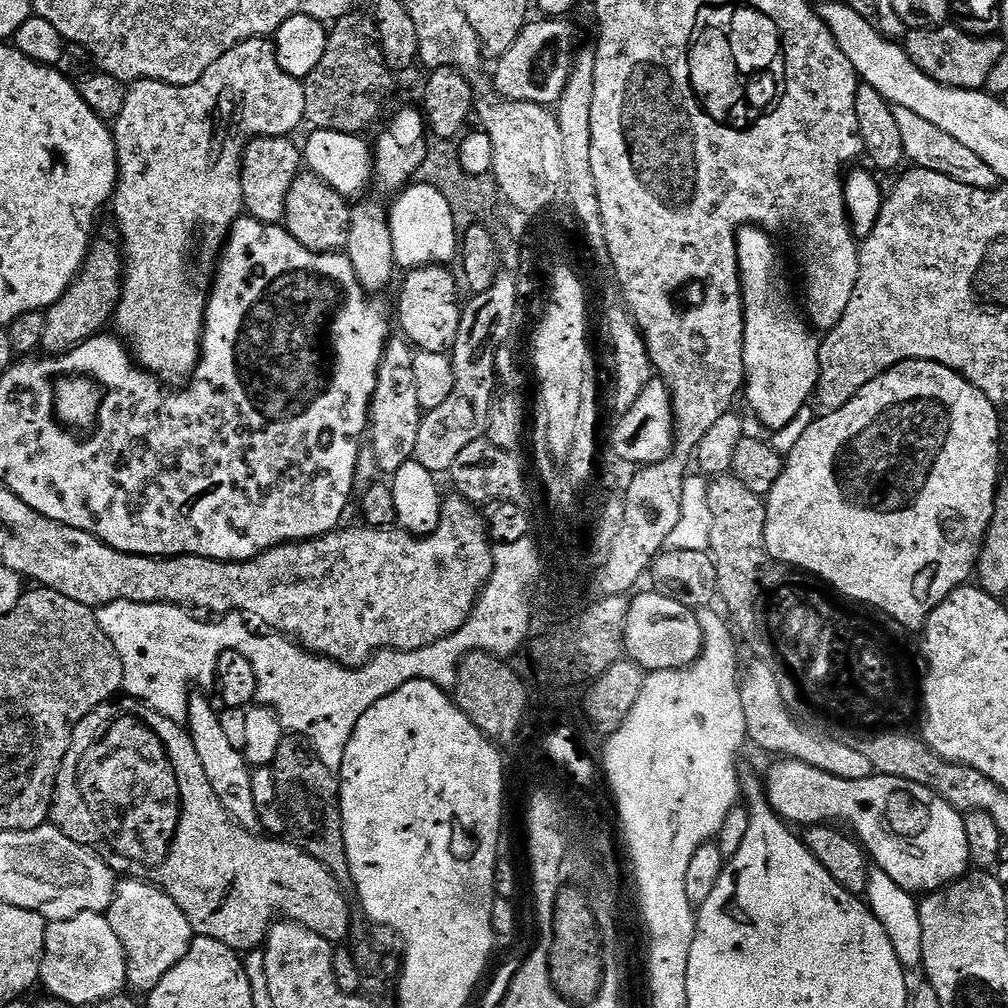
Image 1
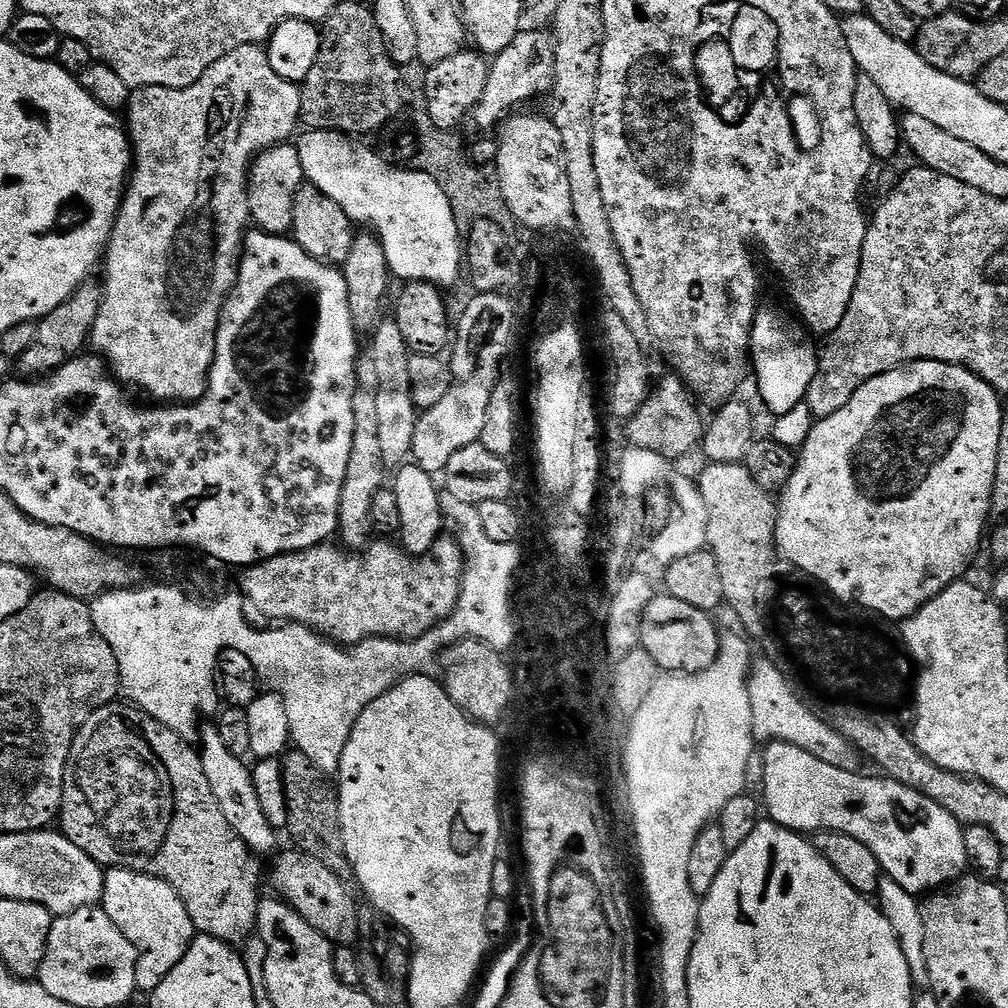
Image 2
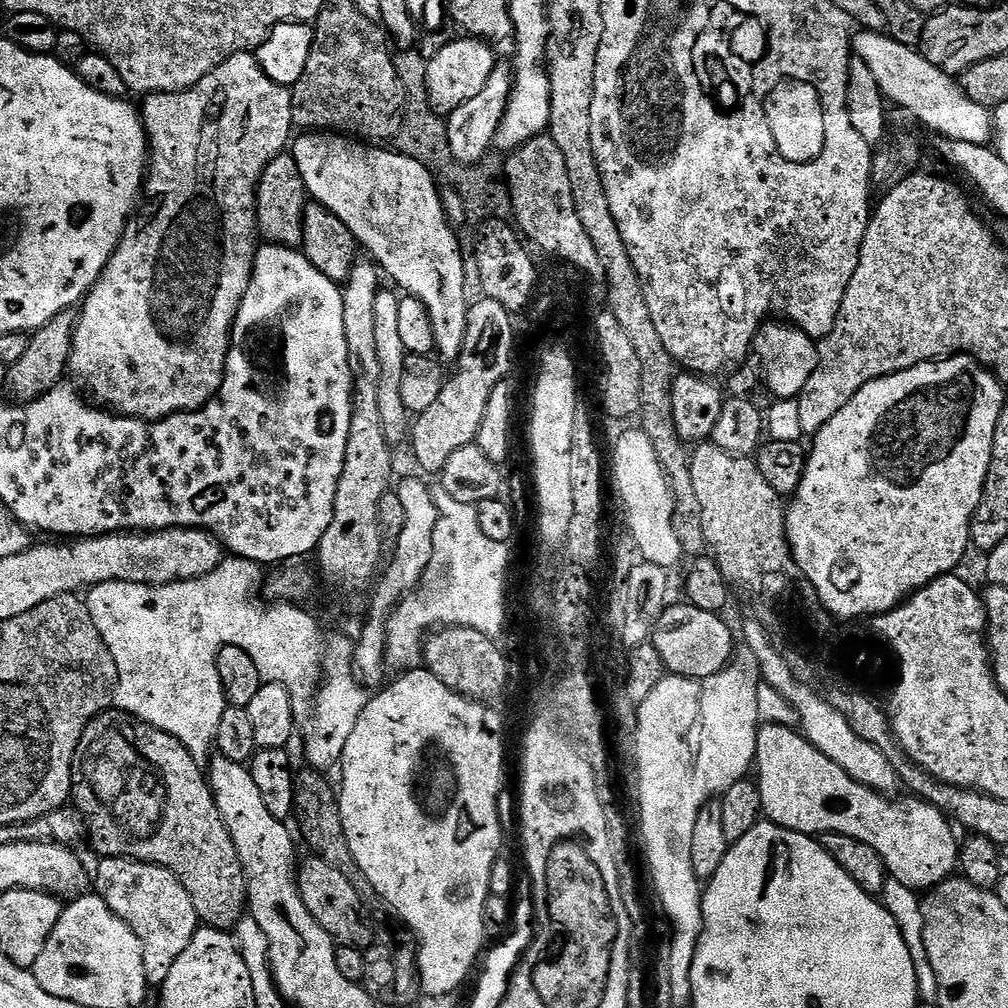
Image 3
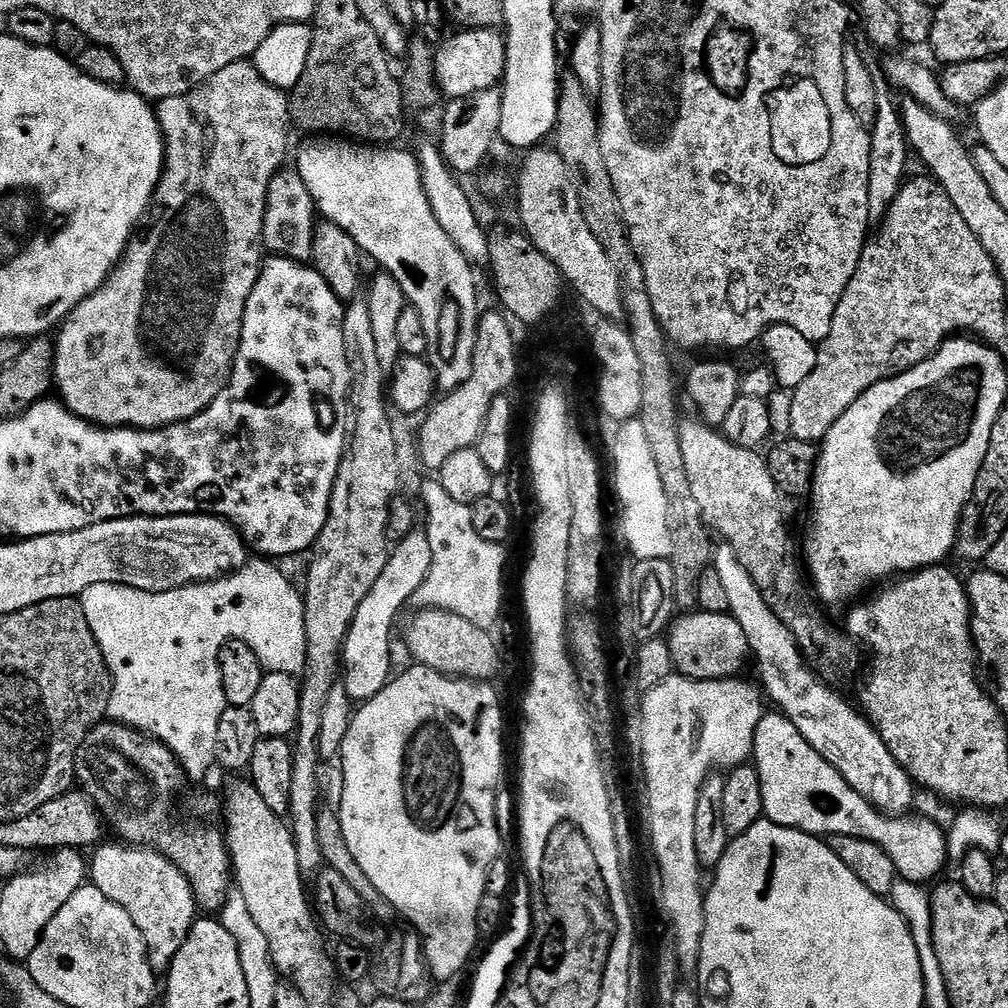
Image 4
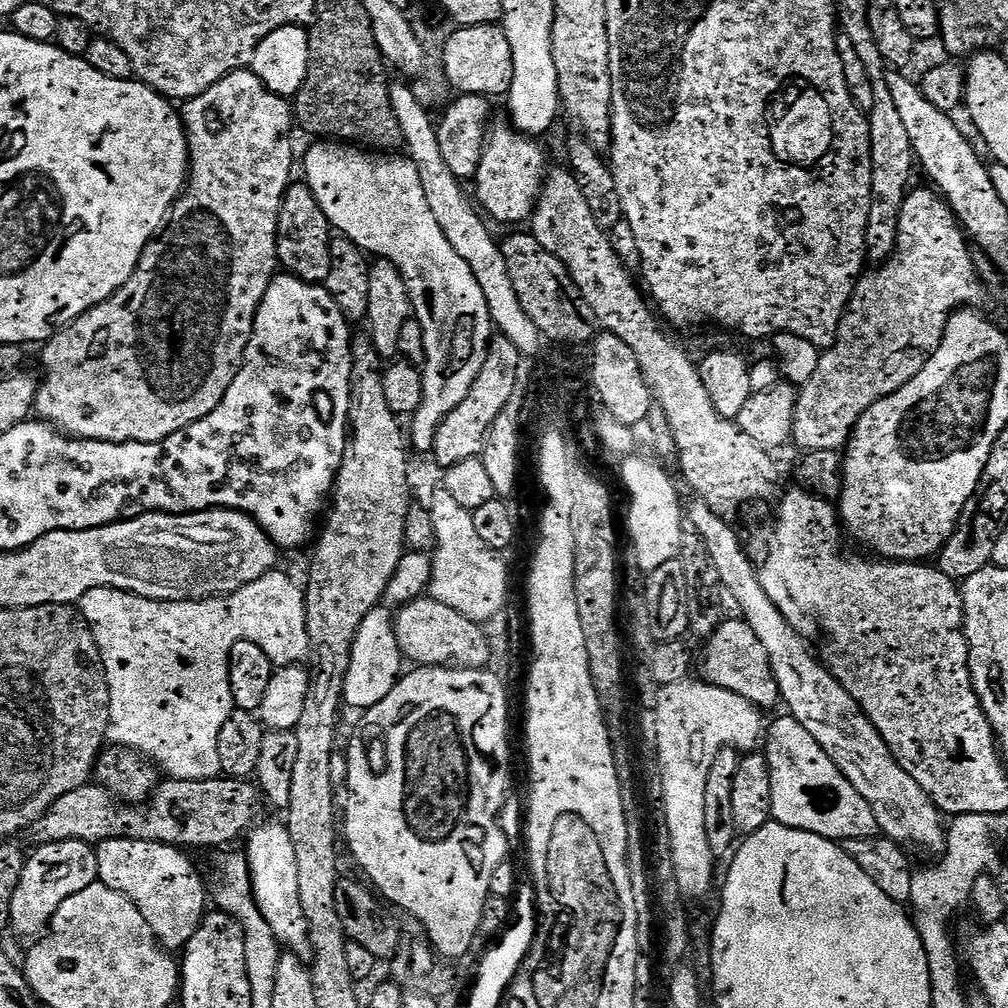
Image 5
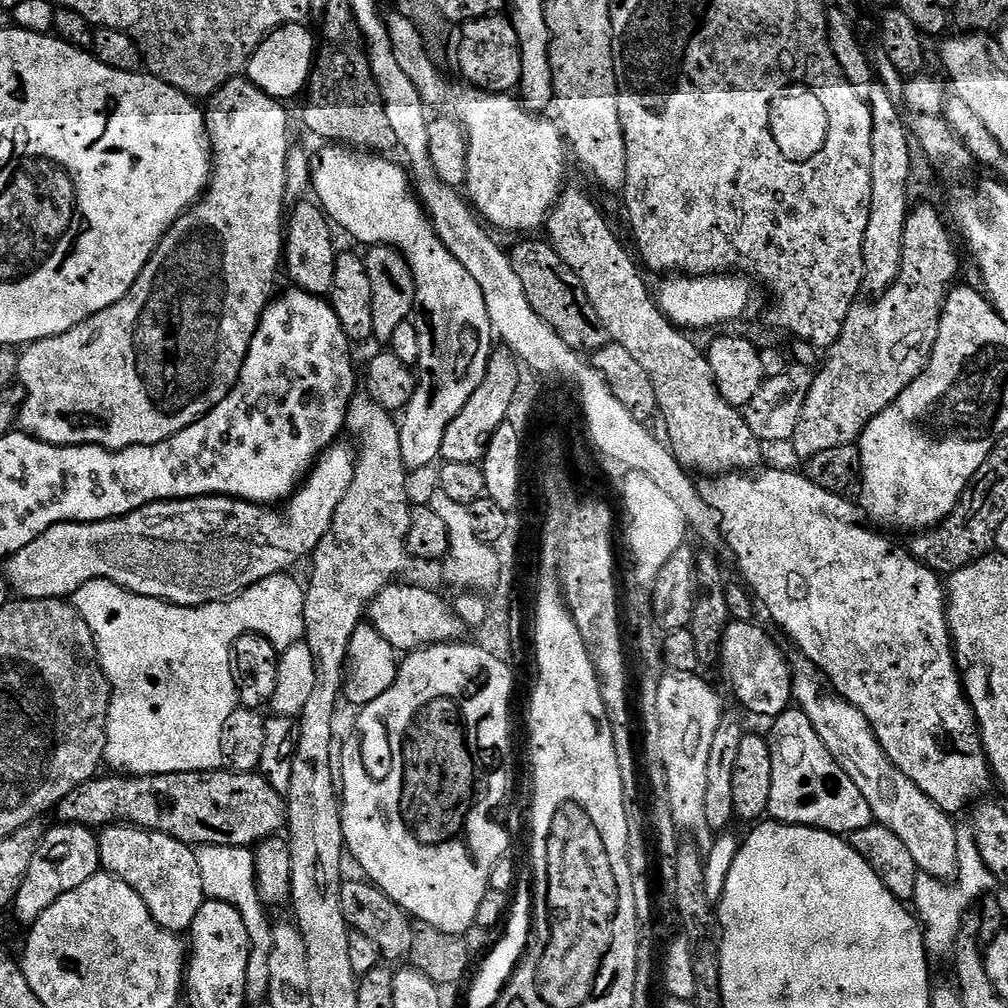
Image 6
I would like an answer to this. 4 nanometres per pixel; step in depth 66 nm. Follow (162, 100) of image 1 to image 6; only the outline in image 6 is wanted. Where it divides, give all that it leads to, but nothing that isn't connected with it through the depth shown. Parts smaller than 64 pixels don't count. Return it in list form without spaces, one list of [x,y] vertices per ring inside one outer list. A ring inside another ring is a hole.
[[[247,78],[228,80],[217,89],[207,104],[206,127],[212,149],[212,178],[204,195],[183,216],[179,216],[172,227],[164,233],[160,244],[146,262],[142,274],[138,274],[134,286],[130,286],[130,290],[122,299],[98,314],[87,316],[81,324],[66,330],[66,334],[38,340],[34,344],[27,345],[19,353],[20,365],[16,375],[19,387],[24,387],[24,405],[19,405],[18,408],[18,424],[23,431],[34,439],[41,440],[43,444],[93,444],[99,448],[113,450],[137,448],[140,444],[157,444],[186,430],[186,426],[190,426],[195,420],[201,420],[210,410],[214,410],[214,406],[218,406],[218,402],[226,398],[226,394],[230,394],[230,390],[238,382],[248,347],[254,338],[256,327],[260,324],[260,315],[273,295],[272,287],[276,284],[276,271],[281,271],[282,268],[286,232],[284,200],[286,201],[288,196],[286,162],[290,151],[288,112],[281,101],[275,100],[273,96],[254,86]]]

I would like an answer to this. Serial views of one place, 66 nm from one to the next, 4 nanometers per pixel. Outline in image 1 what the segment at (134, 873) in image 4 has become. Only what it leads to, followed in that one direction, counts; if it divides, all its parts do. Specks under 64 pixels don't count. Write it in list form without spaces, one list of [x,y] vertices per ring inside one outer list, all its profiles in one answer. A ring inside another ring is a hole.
[[[124,878],[116,885],[116,893],[110,902],[107,913],[110,930],[118,934],[126,958],[127,987],[133,993],[147,994],[156,989],[158,982],[186,958],[194,939],[186,914],[178,910],[172,898],[160,888],[144,880]]]

